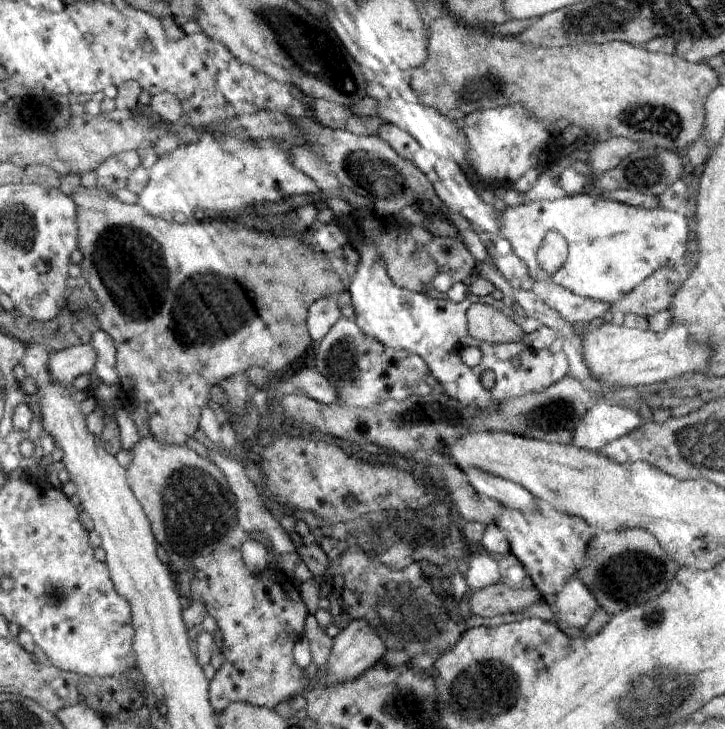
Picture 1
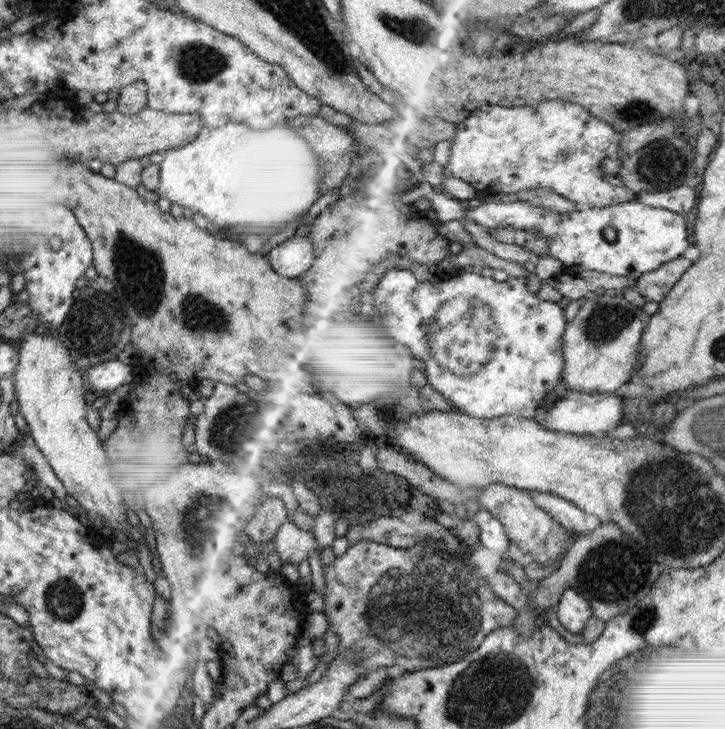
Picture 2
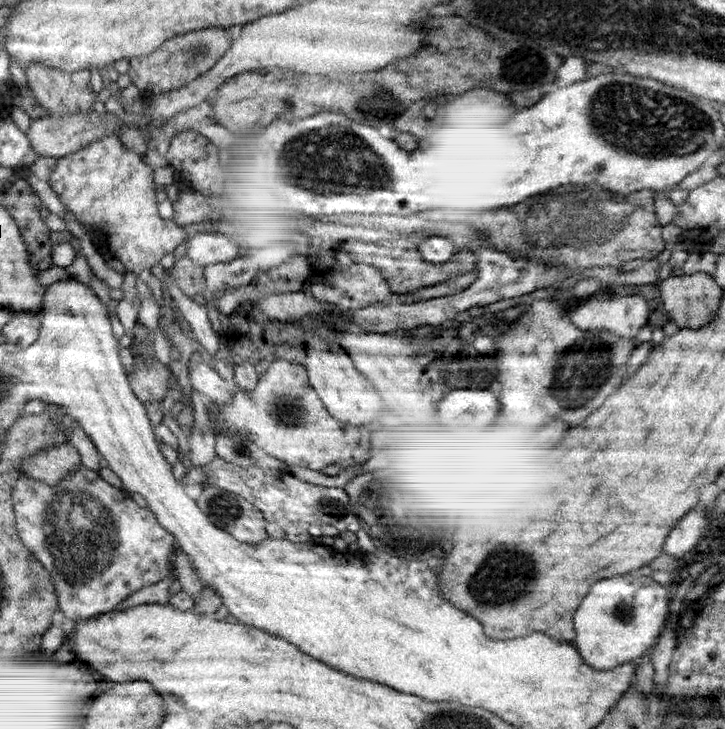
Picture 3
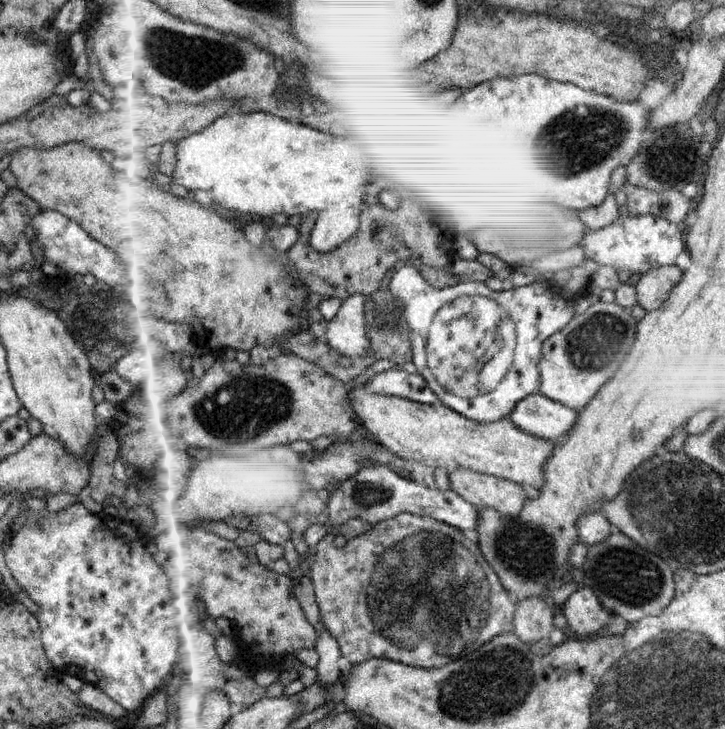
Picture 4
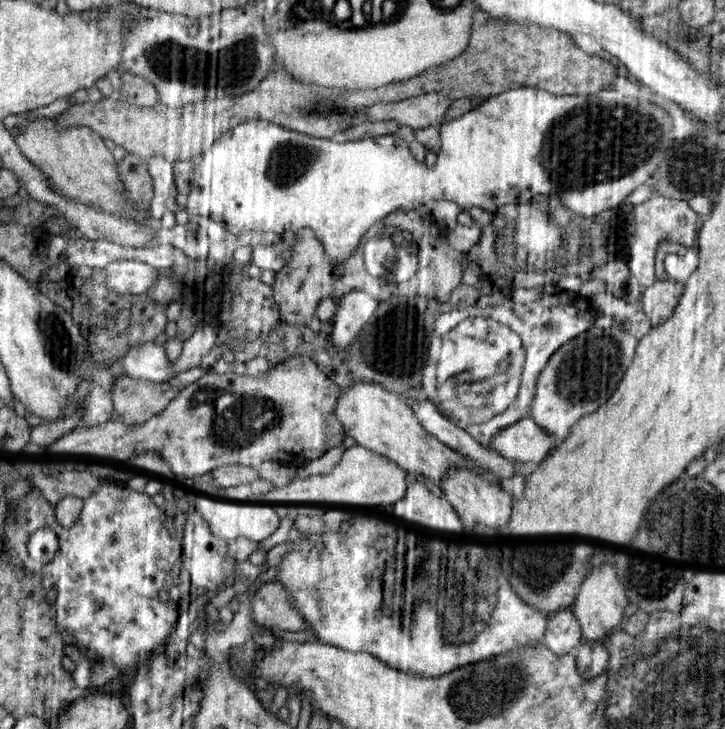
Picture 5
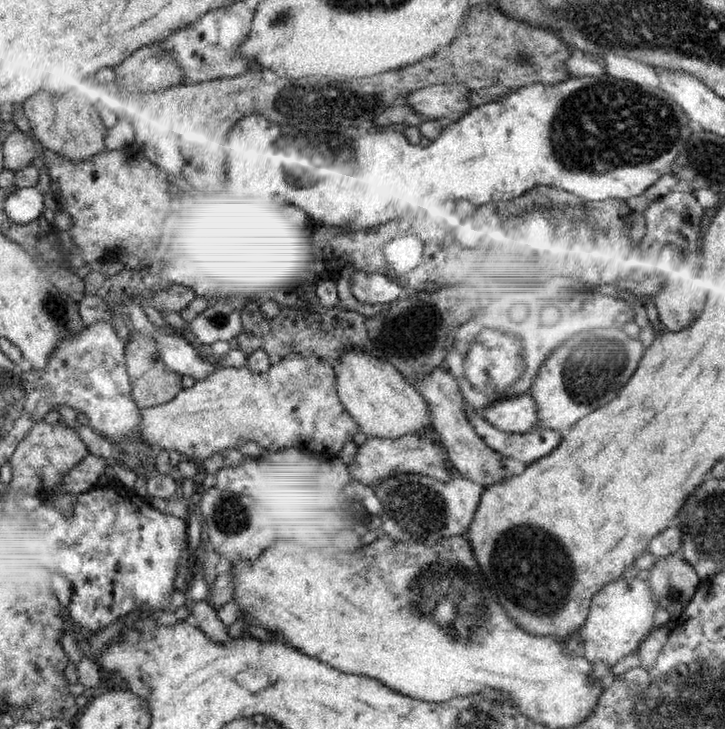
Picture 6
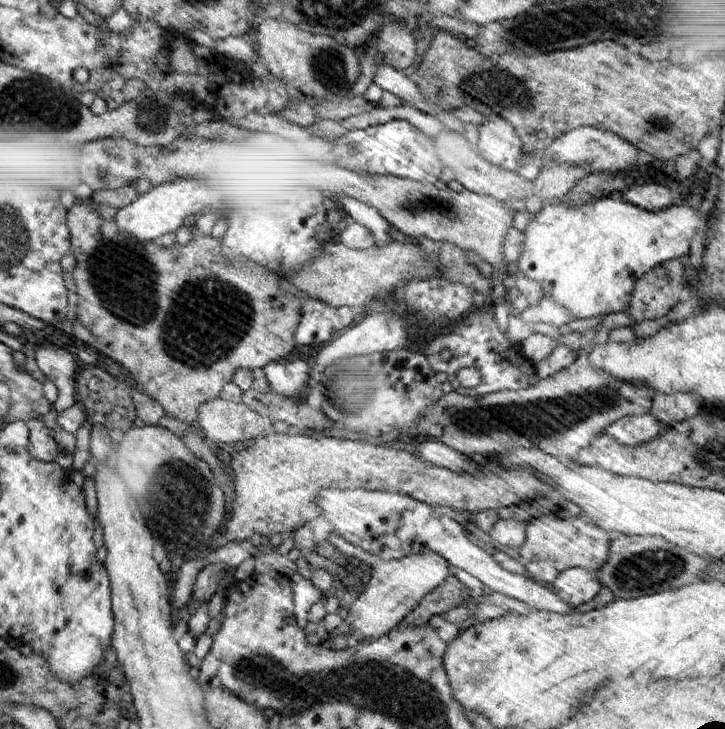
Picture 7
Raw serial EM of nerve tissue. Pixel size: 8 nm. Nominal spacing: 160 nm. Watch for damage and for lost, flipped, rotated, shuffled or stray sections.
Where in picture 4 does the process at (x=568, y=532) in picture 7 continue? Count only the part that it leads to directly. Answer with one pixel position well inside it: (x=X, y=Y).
(x=484, y=491)

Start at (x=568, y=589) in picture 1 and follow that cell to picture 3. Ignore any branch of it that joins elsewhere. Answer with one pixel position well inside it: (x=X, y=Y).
(x=621, y=620)

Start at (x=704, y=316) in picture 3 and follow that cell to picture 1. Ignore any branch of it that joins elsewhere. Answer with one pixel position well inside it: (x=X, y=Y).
(x=655, y=294)

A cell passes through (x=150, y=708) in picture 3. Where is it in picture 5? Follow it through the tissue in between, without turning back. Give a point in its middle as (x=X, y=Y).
(x=87, y=728)

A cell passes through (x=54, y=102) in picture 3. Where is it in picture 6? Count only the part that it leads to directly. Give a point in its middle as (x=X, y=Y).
(x=66, y=125)

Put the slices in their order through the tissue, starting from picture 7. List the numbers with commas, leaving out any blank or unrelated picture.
7, 1, 2, 4, 5, 6, 3

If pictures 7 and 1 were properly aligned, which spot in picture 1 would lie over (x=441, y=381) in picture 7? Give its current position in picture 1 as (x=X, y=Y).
(x=439, y=379)

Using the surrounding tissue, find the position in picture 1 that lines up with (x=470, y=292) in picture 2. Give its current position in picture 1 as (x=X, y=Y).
(x=471, y=311)

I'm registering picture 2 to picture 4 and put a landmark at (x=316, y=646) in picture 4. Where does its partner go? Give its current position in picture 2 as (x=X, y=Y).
(x=310, y=659)

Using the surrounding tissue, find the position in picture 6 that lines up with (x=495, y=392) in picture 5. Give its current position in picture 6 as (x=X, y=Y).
(x=506, y=380)

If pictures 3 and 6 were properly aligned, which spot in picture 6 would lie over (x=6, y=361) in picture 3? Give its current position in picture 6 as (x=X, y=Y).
(x=13, y=371)

